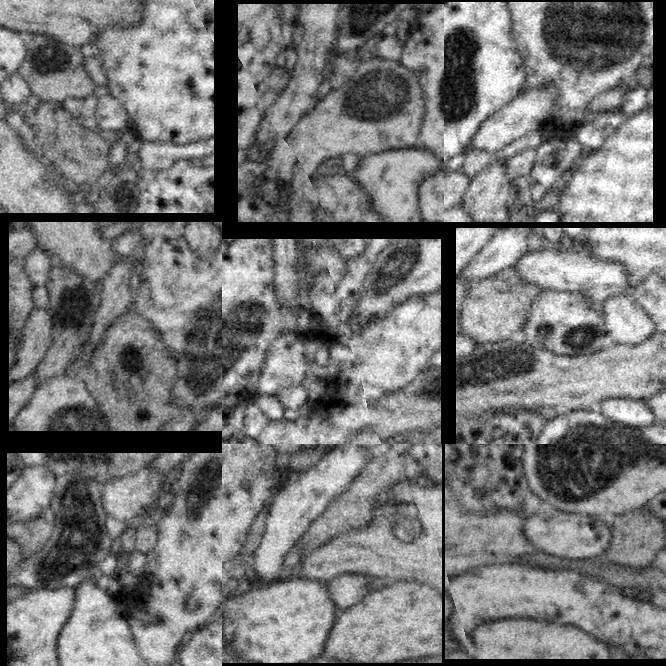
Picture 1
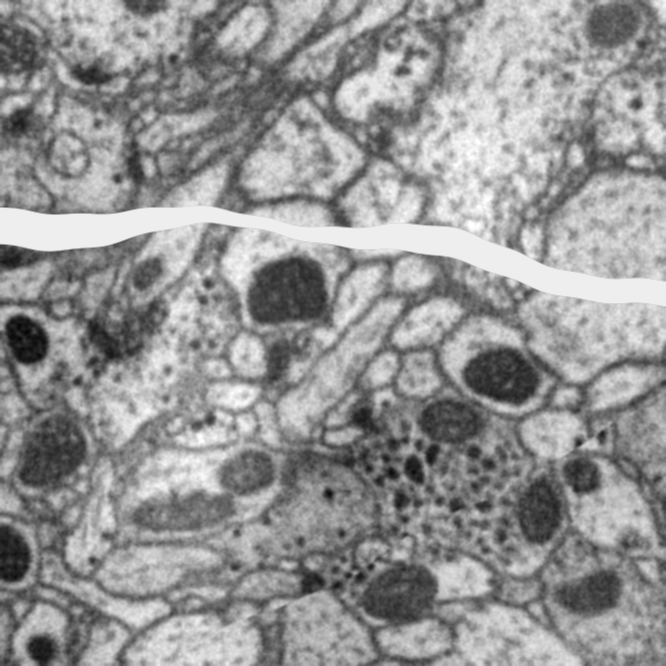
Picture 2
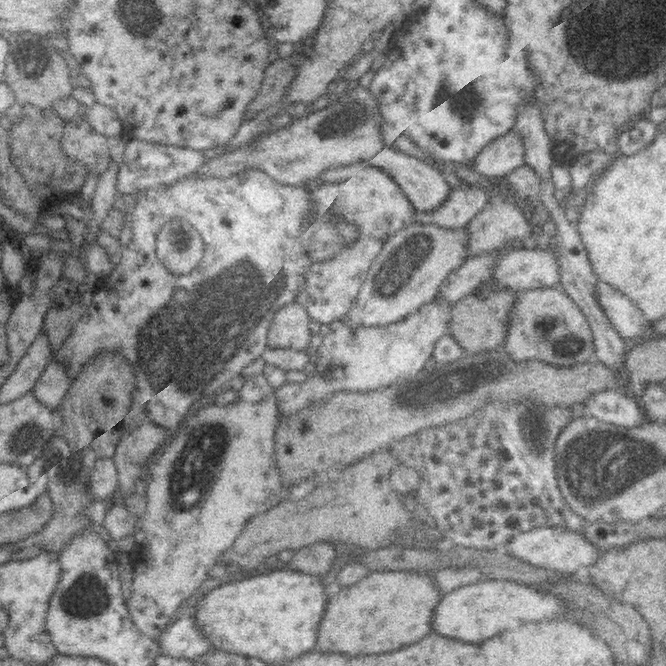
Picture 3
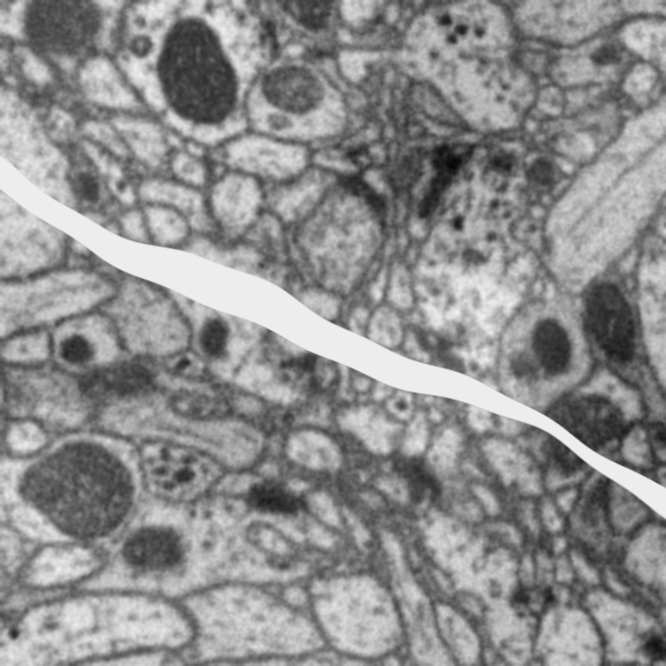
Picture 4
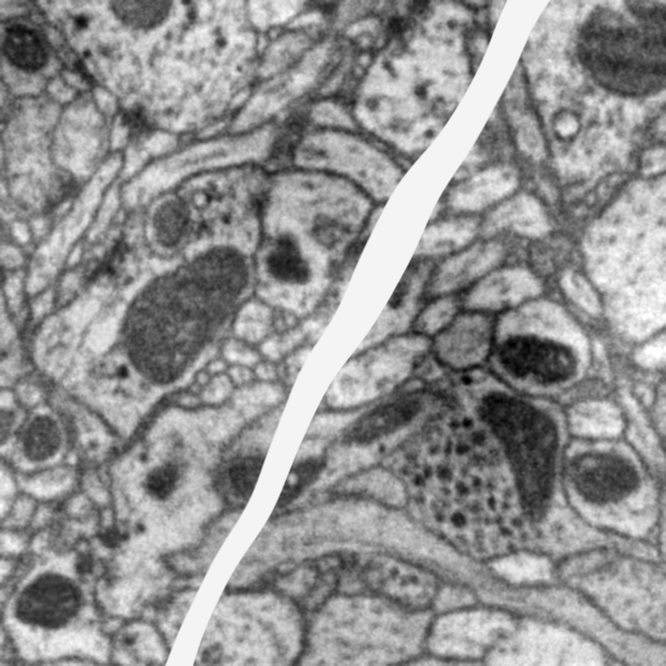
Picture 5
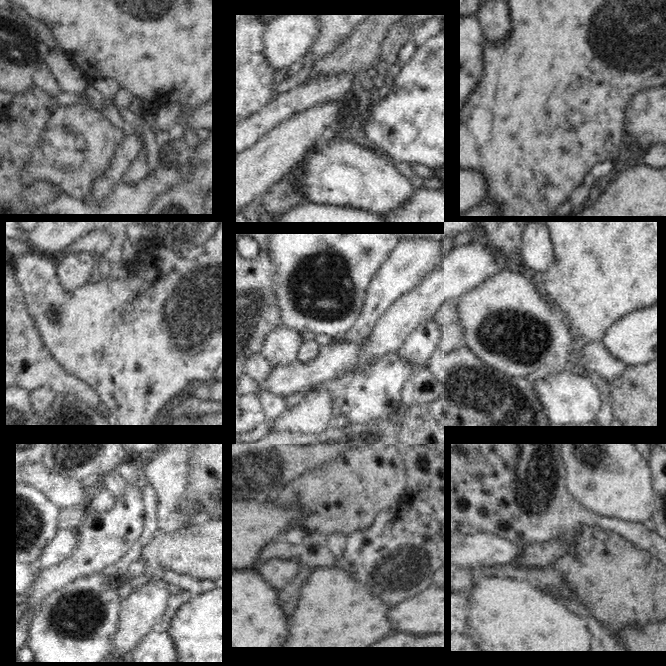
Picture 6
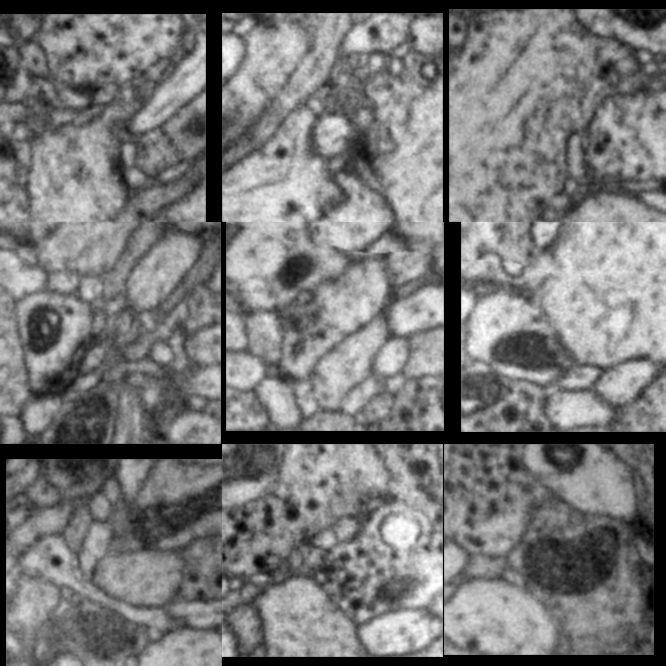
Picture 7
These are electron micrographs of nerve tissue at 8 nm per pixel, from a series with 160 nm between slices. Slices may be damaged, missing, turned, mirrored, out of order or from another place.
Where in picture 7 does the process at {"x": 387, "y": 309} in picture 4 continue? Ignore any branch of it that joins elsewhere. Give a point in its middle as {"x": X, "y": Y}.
{"x": 265, "y": 334}

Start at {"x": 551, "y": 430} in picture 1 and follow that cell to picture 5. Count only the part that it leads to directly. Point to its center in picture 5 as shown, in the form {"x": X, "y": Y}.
{"x": 607, "y": 483}

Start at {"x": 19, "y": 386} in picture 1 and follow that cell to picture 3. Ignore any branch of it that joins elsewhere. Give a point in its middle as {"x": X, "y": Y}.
{"x": 29, "y": 370}

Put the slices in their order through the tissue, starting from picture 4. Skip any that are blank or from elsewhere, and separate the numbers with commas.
4, 1, 3, 5, 6, 2, 7

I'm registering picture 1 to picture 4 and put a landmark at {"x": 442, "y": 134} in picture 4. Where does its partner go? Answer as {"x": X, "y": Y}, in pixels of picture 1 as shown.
{"x": 247, "y": 158}

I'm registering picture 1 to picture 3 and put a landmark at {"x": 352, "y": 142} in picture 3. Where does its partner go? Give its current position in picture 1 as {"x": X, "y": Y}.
{"x": 371, "y": 126}

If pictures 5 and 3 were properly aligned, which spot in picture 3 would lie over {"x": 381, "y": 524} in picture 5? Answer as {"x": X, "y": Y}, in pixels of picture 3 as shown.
{"x": 380, "y": 512}

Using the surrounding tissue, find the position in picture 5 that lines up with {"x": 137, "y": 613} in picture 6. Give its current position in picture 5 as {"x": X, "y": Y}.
{"x": 104, "y": 608}

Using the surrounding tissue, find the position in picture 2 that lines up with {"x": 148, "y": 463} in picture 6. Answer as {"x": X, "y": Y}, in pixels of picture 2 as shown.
{"x": 121, "y": 479}

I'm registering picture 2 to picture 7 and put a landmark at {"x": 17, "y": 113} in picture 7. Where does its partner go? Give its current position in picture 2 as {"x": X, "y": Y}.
{"x": 35, "y": 97}

